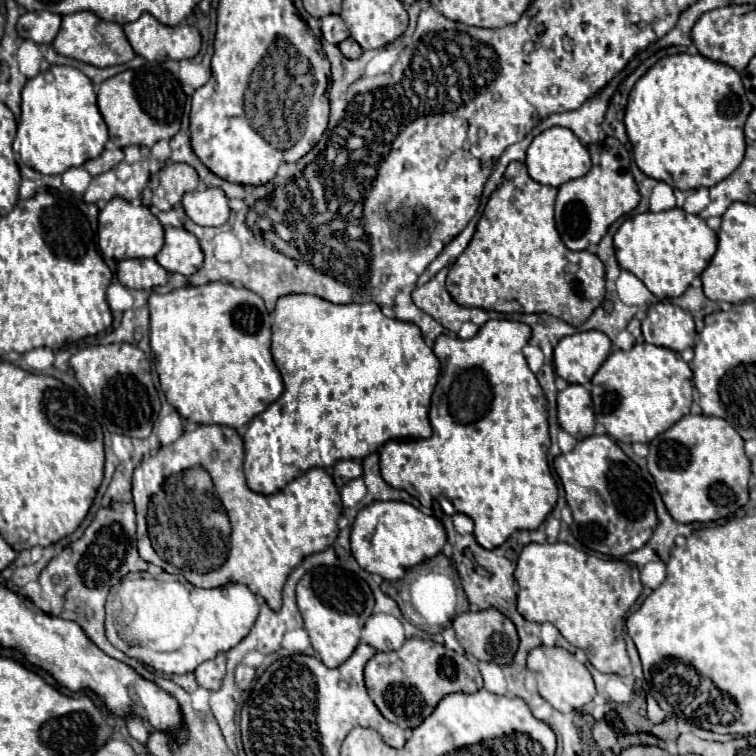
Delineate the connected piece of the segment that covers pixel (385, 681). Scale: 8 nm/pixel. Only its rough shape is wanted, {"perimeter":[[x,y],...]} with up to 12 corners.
{"perimeter":[[408,639],[364,667],[380,713],[418,727],[450,693],[482,689],[462,653]]}

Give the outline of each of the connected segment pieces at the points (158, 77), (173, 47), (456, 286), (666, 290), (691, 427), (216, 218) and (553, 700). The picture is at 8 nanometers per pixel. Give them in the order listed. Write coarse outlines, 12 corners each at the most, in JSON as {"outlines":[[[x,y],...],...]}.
{"outlines":[[[160,65],[98,89],[116,147],[152,147],[180,129],[186,95]],[[150,13],[126,23],[132,49],[148,61],[198,55],[202,37],[188,23],[168,27]],[[508,165],[450,267],[458,305],[574,327],[604,263],[570,251],[558,189]],[[676,207],[626,219],[622,269],[674,299],[708,267],[718,237]],[[684,415],[648,471],[674,521],[748,503],[750,459],[724,419]],[[196,189],[182,199],[186,215],[204,227],[228,221],[222,189]],[[562,647],[528,655],[538,693],[560,713],[596,695],[586,665]]]}

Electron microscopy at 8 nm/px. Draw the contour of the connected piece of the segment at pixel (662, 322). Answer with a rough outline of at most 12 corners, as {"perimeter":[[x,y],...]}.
{"perimeter":[[670,301],[650,305],[646,343],[680,353],[694,345],[688,311]]}

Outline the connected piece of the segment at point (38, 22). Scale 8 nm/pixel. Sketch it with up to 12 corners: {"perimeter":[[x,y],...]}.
{"perimeter":[[50,11],[24,13],[18,35],[52,43],[60,17]]}

